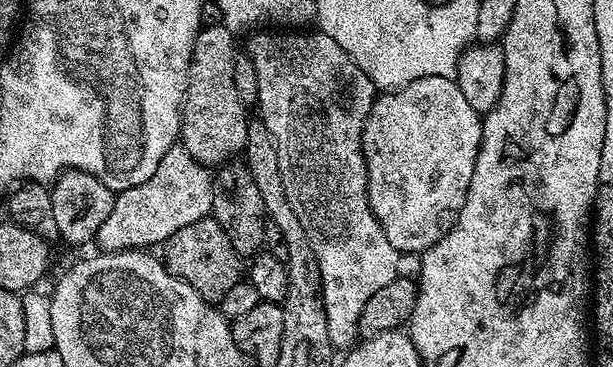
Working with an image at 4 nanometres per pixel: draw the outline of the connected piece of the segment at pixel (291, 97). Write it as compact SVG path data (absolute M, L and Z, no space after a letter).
M262 29L251 34L244 44L256 67L259 82L257 114L262 124L276 141L276 157L280 157L280 177L284 177L284 193L288 193L288 205L292 205L308 241L312 241L312 253L320 265L324 313L328 317L328 337L336 349L349 349L359 338L360 309L368 305L372 293L384 289L388 281L399 278L400 253L388 241L380 221L370 208L366 192L366 162L362 152L362 130L376 98L374 82L328 37L323 31L306 33L279 33L274 29Z

